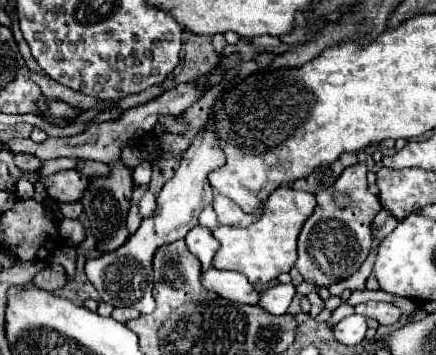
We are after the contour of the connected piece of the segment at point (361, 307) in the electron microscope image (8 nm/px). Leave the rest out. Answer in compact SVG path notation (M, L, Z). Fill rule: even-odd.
M365 302L355 306L355 314L361 314L365 318L377 320L381 326L395 324L401 318L401 310L395 304L389 302Z

